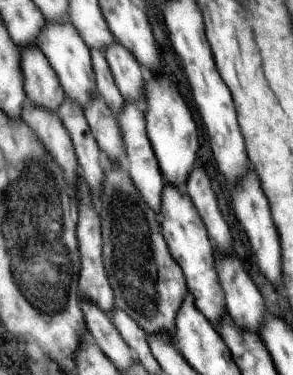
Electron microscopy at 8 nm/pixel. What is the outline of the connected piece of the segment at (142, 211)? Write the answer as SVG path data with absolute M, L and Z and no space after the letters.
M103 159L102 187L96 195L102 235L102 263L112 288L114 306L125 311L147 335L174 333L176 312L187 294L184 275L170 257L160 233L159 217L140 201L131 177L116 163Z

